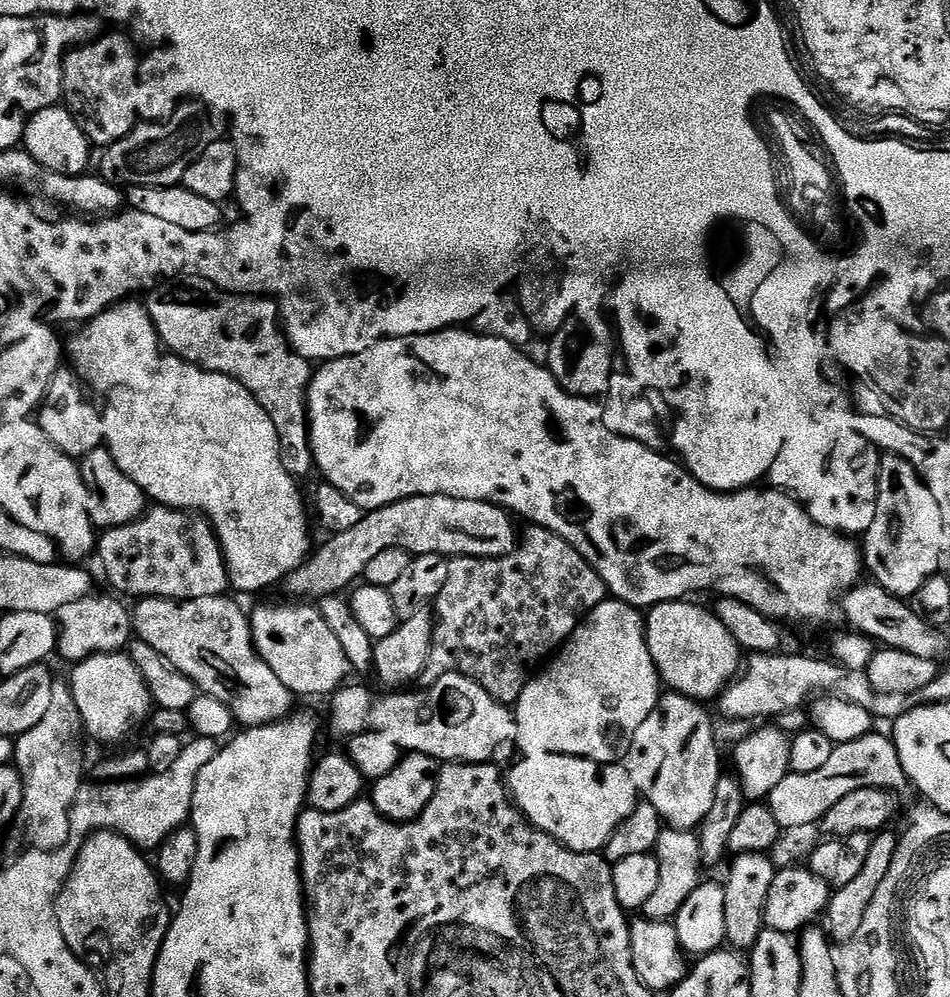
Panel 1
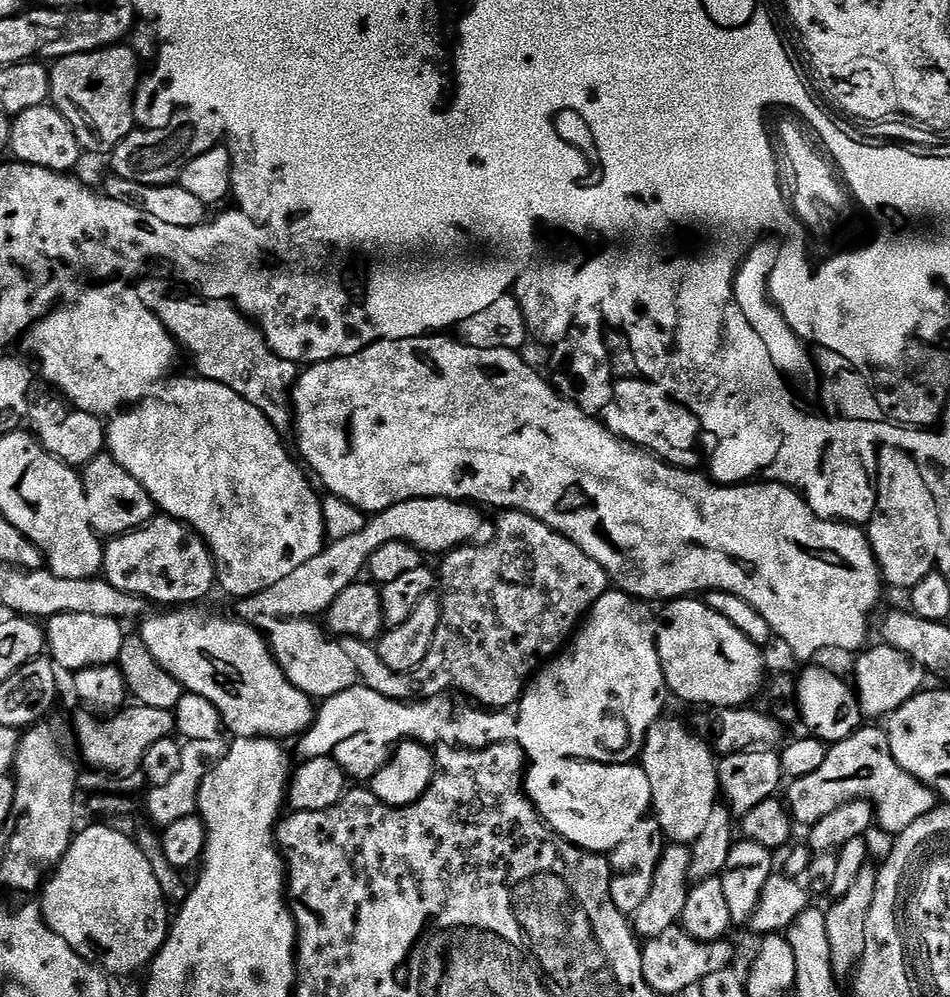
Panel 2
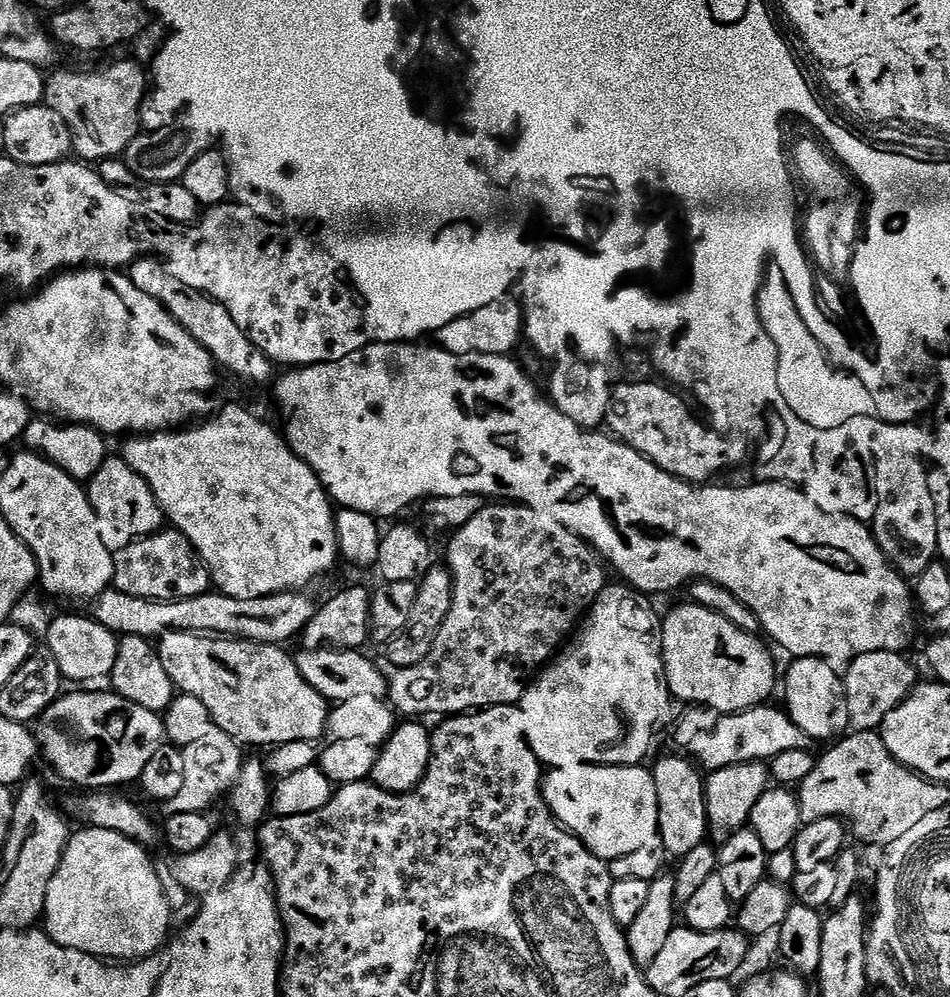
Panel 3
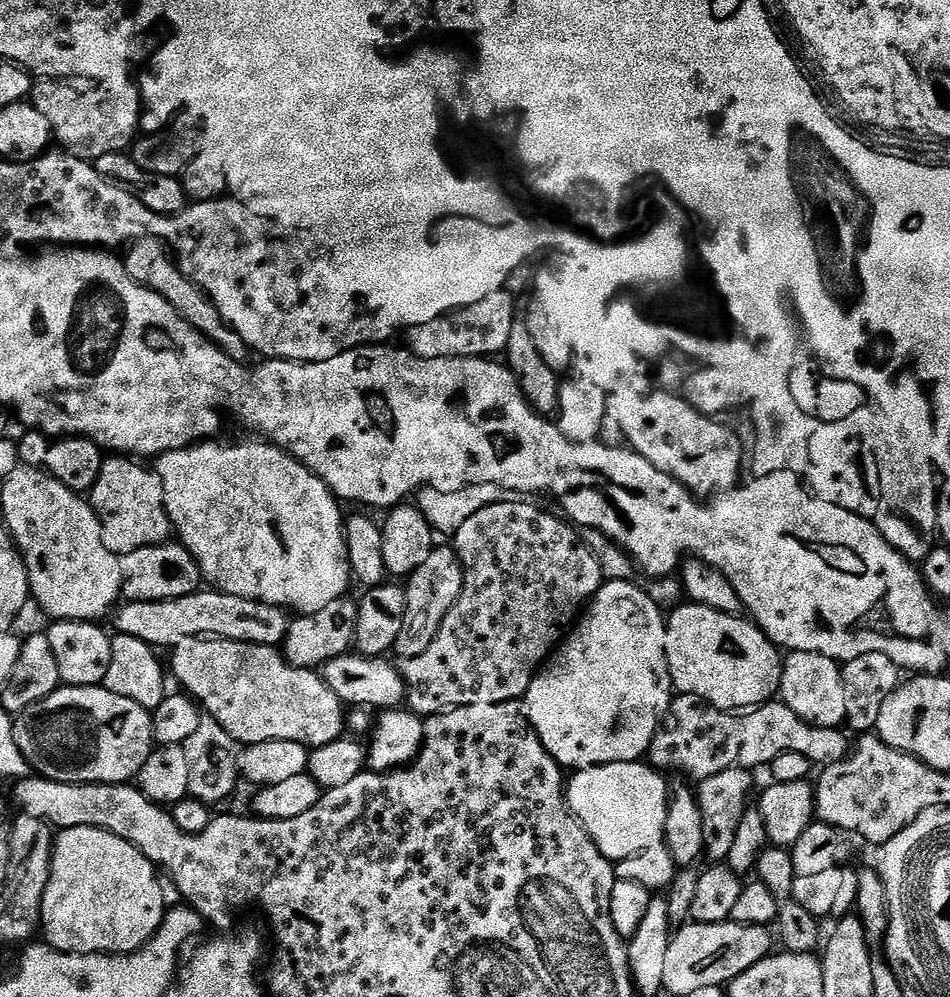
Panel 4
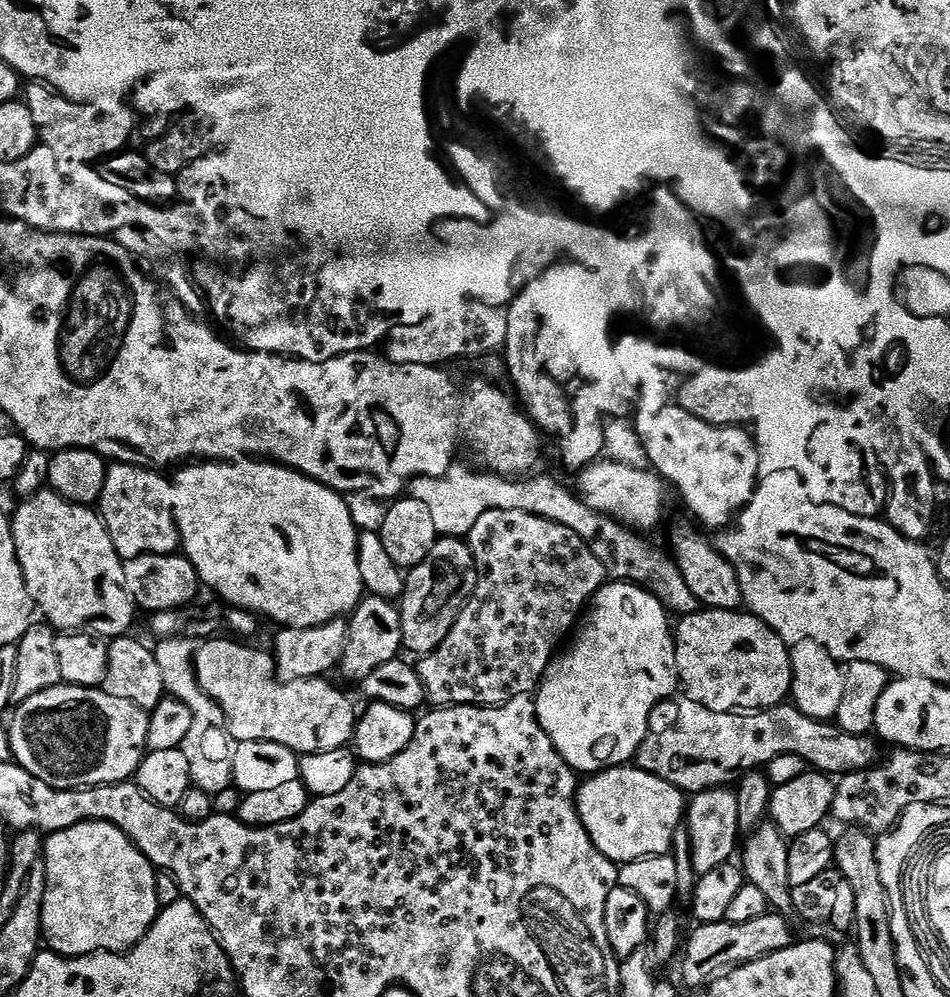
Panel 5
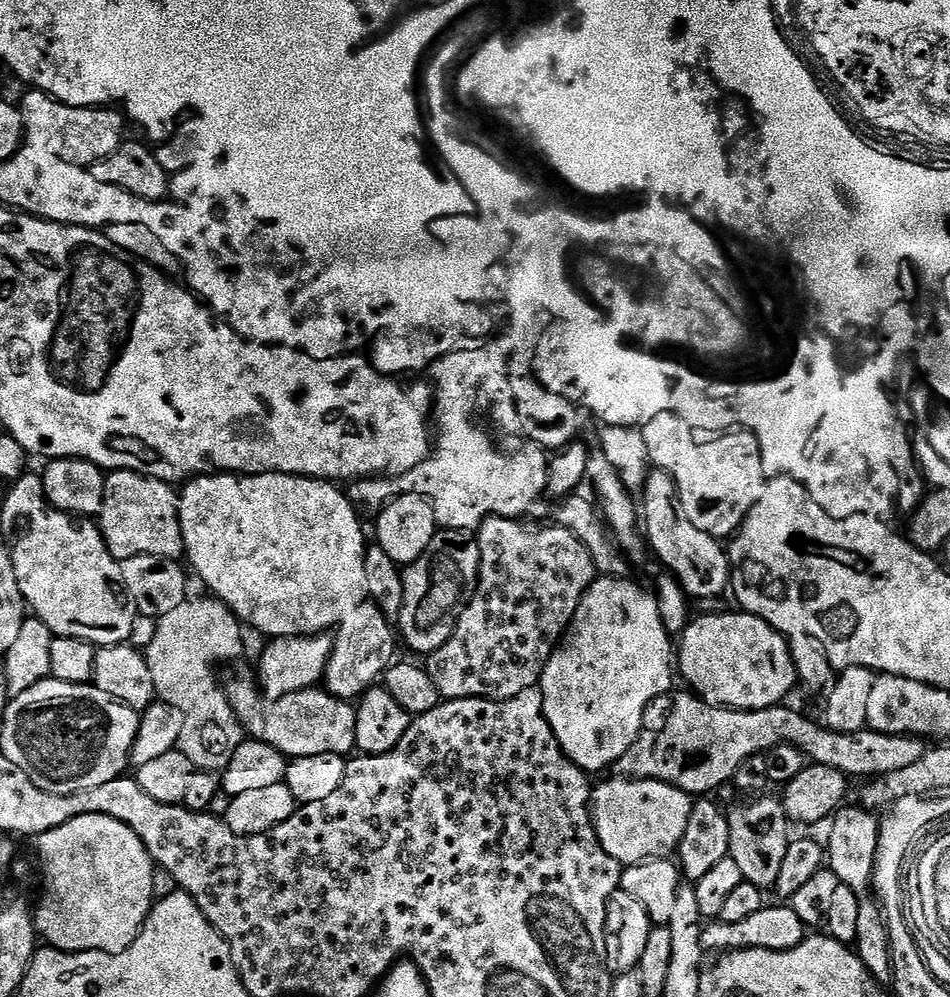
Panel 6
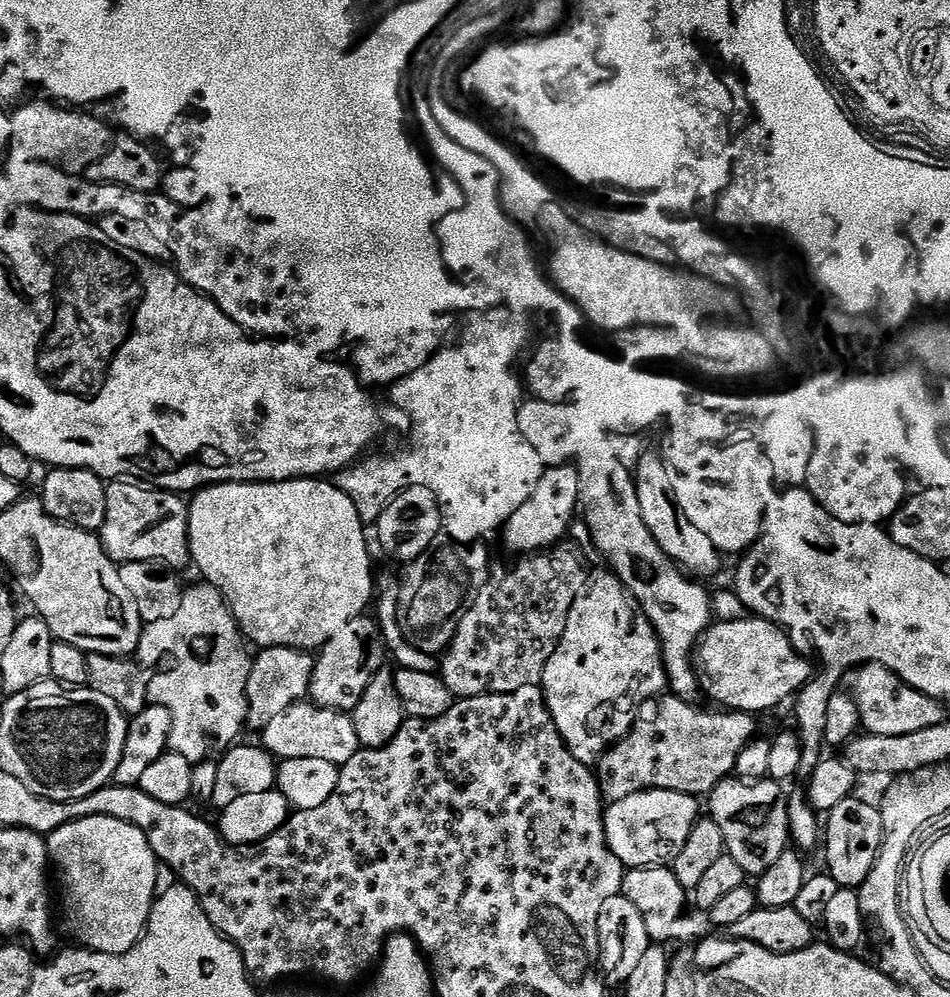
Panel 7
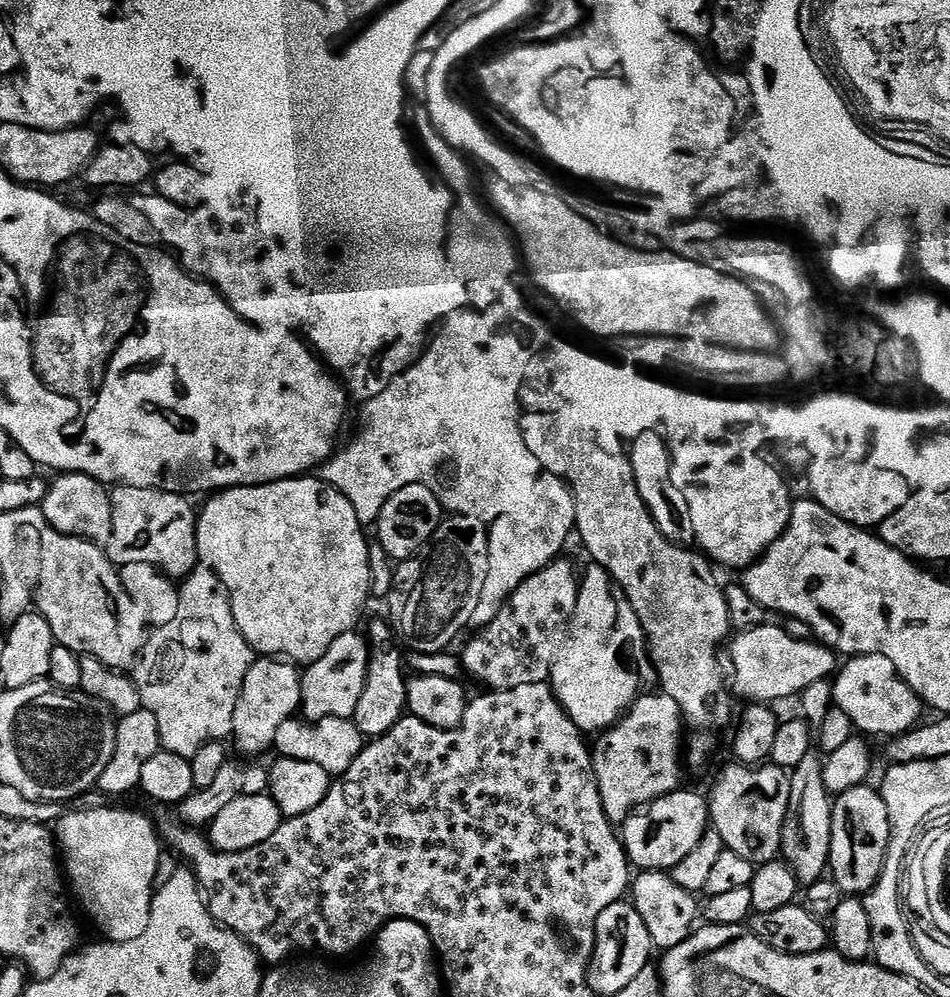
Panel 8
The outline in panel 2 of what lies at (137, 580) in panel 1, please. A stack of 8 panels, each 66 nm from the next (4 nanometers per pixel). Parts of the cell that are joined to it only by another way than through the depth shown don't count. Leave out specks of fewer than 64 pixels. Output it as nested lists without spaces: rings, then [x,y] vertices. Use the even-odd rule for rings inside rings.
[[[163,514],[136,532],[111,537],[104,544],[102,572],[118,590],[140,596],[153,605],[196,604],[206,599],[218,584],[216,561],[208,543],[181,520]]]

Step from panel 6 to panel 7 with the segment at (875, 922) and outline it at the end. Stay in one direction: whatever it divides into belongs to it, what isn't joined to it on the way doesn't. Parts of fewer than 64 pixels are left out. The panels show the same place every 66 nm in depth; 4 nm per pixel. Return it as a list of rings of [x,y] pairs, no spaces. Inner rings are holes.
[[[849,798],[838,802],[826,816],[826,844],[828,840],[827,871],[841,886],[860,886],[871,874],[884,846],[884,823],[879,807],[864,800]]]

